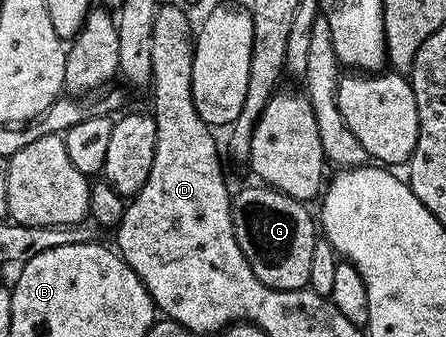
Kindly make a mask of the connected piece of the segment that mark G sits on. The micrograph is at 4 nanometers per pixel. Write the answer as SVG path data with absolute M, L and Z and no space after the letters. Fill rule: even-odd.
M267 185L244 187L232 195L234 237L250 261L250 269L266 285L279 291L302 291L310 281L310 264L314 261L314 245L318 238L318 223L307 210L286 193Z

